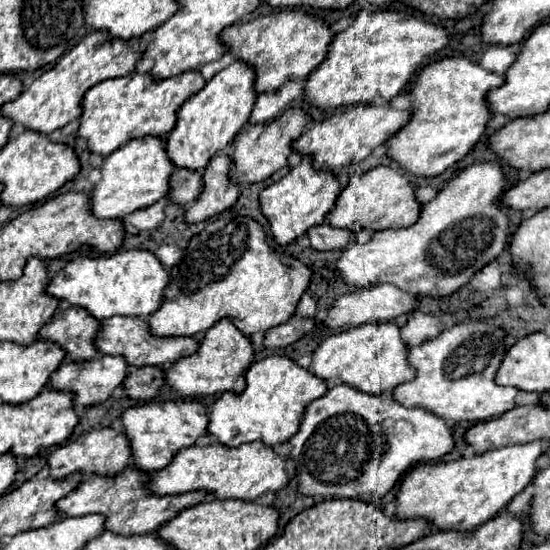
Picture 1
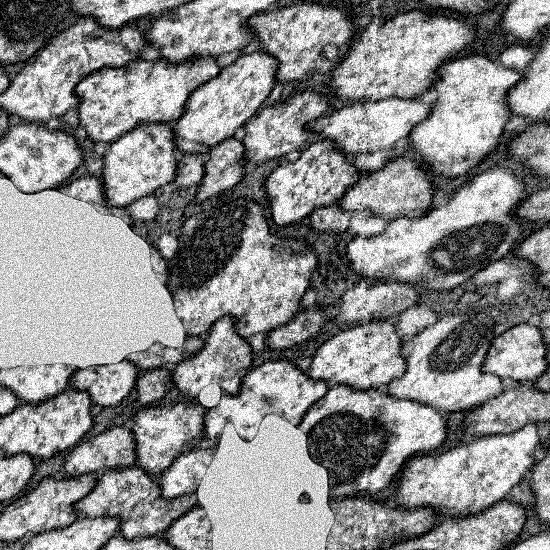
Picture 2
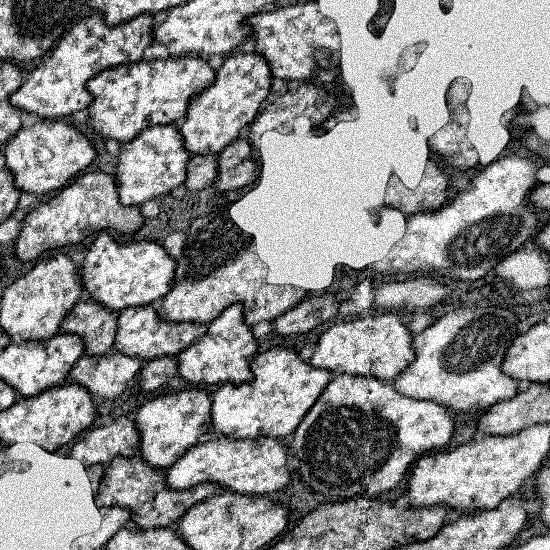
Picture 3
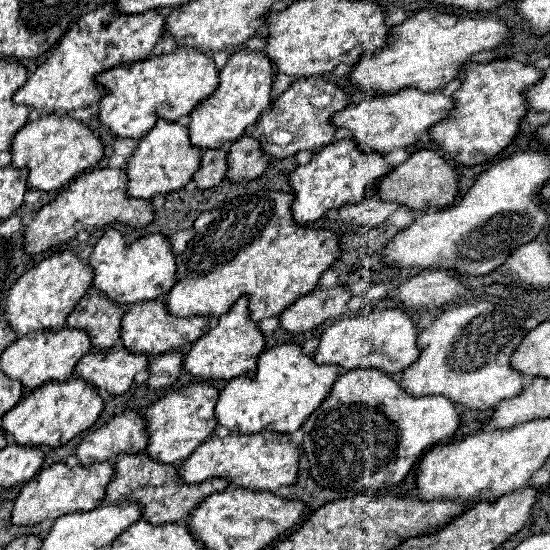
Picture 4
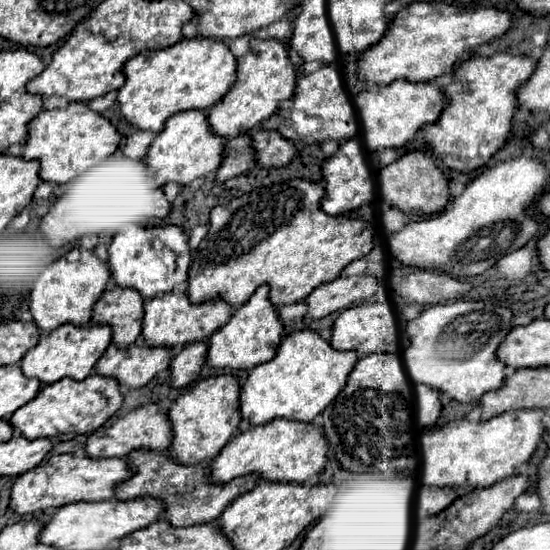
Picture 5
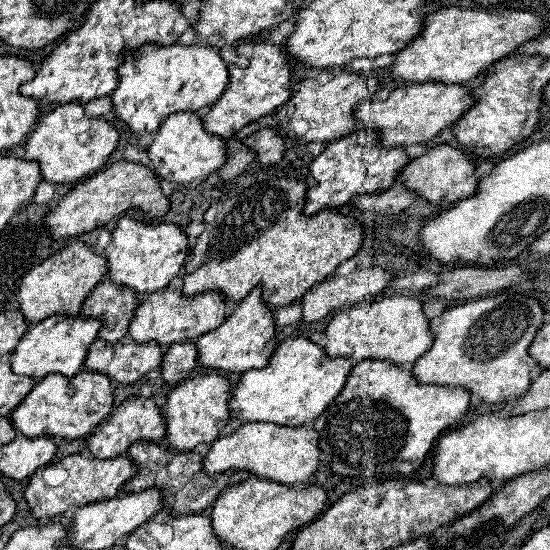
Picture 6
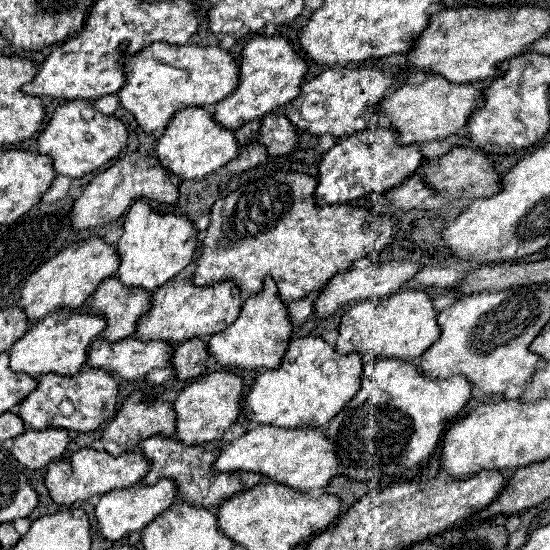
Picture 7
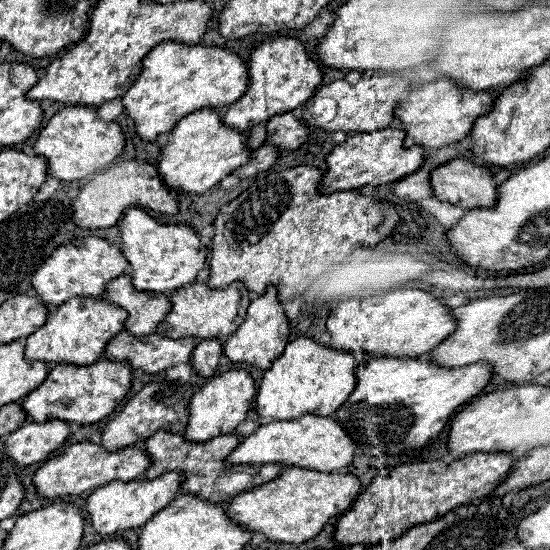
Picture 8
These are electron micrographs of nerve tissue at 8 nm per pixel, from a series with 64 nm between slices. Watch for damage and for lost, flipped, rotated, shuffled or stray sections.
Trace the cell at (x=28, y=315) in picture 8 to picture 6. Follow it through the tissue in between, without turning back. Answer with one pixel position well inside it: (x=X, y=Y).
(x=0, y=335)

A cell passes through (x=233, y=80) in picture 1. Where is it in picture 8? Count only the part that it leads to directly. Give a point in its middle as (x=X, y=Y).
(x=283, y=77)

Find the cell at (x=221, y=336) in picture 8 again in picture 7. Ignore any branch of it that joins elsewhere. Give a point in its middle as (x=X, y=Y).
(x=182, y=311)

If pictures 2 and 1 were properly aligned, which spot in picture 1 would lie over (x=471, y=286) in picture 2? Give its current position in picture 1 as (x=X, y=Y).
(x=483, y=284)

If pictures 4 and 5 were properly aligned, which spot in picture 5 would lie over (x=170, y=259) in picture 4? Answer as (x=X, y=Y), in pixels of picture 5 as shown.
(x=181, y=256)

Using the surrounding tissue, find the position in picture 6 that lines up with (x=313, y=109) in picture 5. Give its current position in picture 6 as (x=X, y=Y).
(x=297, y=117)

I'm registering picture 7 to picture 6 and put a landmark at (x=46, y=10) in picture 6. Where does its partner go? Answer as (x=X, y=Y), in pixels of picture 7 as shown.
(x=42, y=14)

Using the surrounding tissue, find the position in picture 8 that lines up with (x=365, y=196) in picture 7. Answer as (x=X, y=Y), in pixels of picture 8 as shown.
(x=361, y=189)

